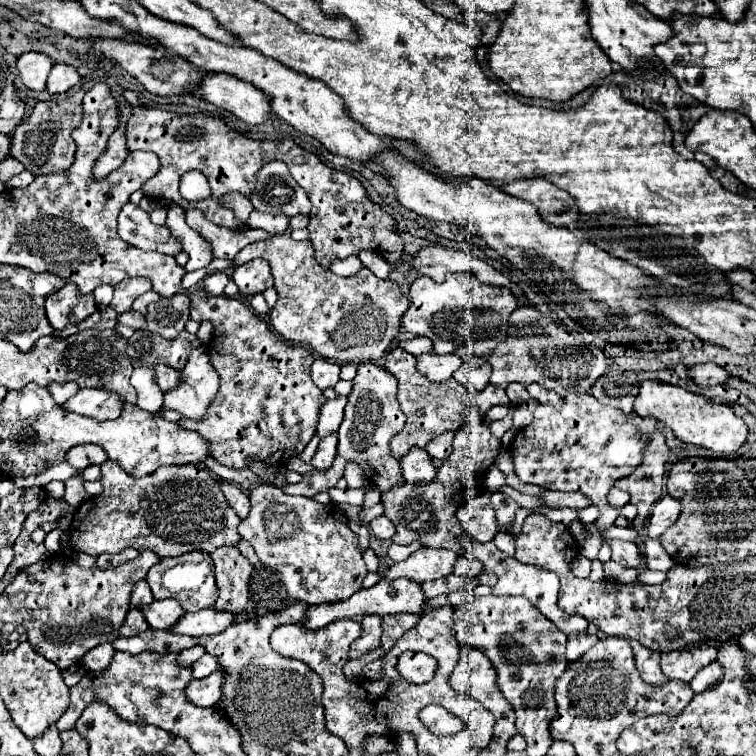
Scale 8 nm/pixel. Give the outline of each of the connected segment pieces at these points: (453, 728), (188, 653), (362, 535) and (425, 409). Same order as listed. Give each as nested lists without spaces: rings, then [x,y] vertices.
[[[438,705],[424,707],[420,711],[420,719],[422,719],[422,723],[426,723],[426,727],[434,735],[454,735],[464,727],[464,723],[456,715],[448,713],[446,709],[442,709]]]
[[[192,647],[192,649],[184,649],[178,653],[178,665],[180,667],[190,667],[198,657],[202,657],[204,651],[202,647]]]
[[[350,521],[350,529],[356,533],[356,537],[358,537],[358,549],[364,553],[370,545],[368,545],[368,537],[370,537],[370,533],[368,533],[368,527],[366,525],[360,525],[360,523],[356,523],[356,521]]]
[[[392,347],[388,351],[388,355],[384,357],[384,367],[388,373],[392,373],[398,379],[398,401],[400,401],[400,409],[406,415],[406,425],[402,429],[402,433],[398,433],[390,447],[394,457],[402,457],[406,455],[406,451],[410,451],[410,447],[418,445],[418,447],[426,447],[428,441],[432,441],[436,435],[444,433],[444,431],[456,431],[462,427],[466,415],[472,409],[480,409],[480,413],[486,413],[490,407],[494,405],[510,405],[506,391],[502,387],[486,387],[486,391],[480,393],[472,393],[466,387],[462,387],[456,379],[448,379],[444,383],[432,383],[426,379],[426,375],[422,375],[416,369],[416,357],[406,353],[402,347]]]

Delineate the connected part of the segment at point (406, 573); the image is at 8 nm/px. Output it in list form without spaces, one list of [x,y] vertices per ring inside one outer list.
[[[418,549],[410,559],[396,563],[388,569],[386,577],[388,579],[398,579],[398,577],[408,577],[414,579],[416,583],[424,581],[434,581],[440,577],[448,577],[452,573],[452,567],[456,563],[458,555],[450,549]]]

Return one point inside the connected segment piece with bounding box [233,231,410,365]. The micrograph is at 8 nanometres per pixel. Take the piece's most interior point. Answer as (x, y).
(354, 319)

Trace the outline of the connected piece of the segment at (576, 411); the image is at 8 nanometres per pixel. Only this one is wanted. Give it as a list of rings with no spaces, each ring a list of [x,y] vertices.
[[[570,391],[564,397],[562,409],[538,405],[534,421],[516,433],[510,445],[514,473],[520,481],[544,489],[584,493],[592,505],[600,505],[600,519],[596,525],[608,529],[614,525],[620,511],[606,503],[606,495],[618,479],[632,475],[642,463],[642,453],[656,431],[656,423],[654,417],[640,417],[636,413],[626,415],[616,407],[602,405],[588,393]]]

